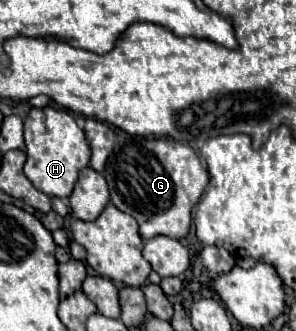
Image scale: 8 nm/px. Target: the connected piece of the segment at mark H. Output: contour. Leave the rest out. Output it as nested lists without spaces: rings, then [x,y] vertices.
[[[55,107],[31,109],[29,115],[25,117],[25,145],[27,145],[25,175],[33,183],[33,187],[37,187],[49,197],[61,199],[69,197],[73,193],[79,171],[89,165],[91,157],[87,137],[83,129],[77,127],[75,119],[65,109]]]

